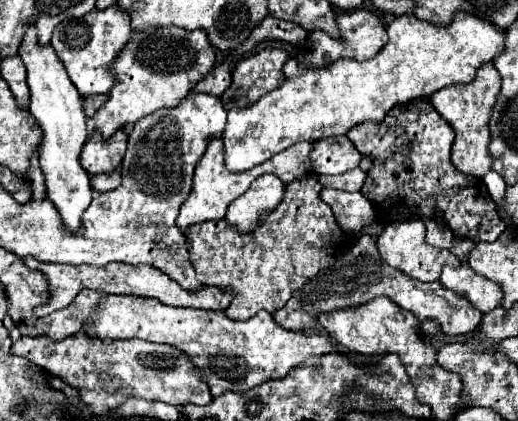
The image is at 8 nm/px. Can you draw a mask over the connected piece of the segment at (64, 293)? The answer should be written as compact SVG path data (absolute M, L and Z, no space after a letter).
M26 257L24 263L28 267L40 269L48 277L48 289L50 289L50 301L46 305L40 305L34 309L36 317L46 317L52 311L64 309L72 303L72 299L82 289L96 289L112 295L140 295L140 297L154 297L164 305L172 307L196 307L196 309L212 309L212 311L224 311L232 303L230 289L220 287L200 287L198 291L186 291L176 281L172 281L162 271L150 267L150 265L124 265L124 263L110 263L108 267L94 267L94 265L56 265L56 263L38 263L34 257Z

